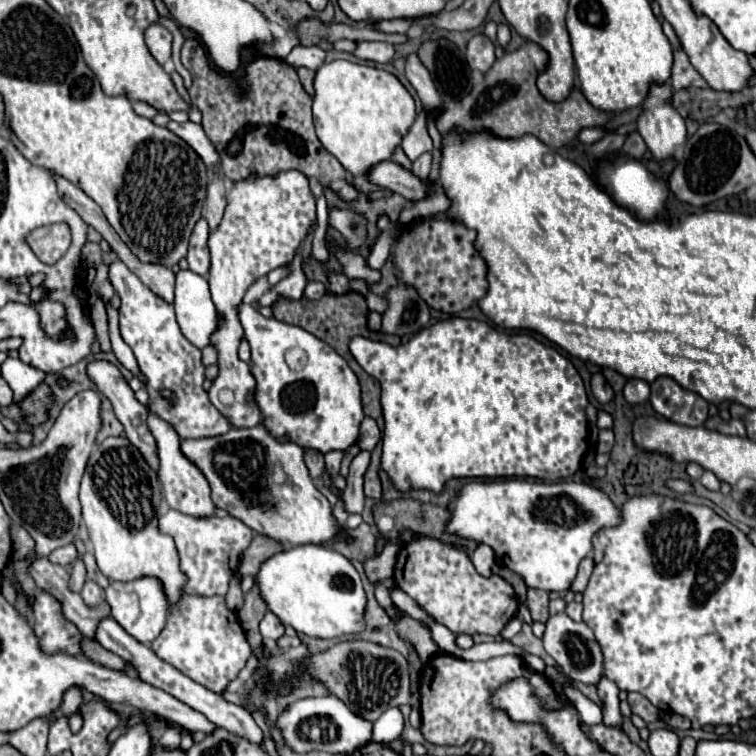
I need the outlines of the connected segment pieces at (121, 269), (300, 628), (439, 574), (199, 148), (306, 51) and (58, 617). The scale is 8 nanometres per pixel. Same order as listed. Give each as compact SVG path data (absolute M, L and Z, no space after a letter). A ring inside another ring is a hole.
M121 259L109 265L109 281L115 293L121 297L121 307L119 307L121 337L133 349L139 367L147 377L145 387L151 395L149 411L155 411L155 393L171 391L175 401L169 407L169 413L161 417L165 421L171 421L171 425L175 425L175 431L183 439L203 439L203 437L217 437L227 433L231 425L227 425L225 417L219 417L219 413L215 413L215 407L211 405L211 401L207 401L207 393L201 387L205 381L201 351L183 337L175 319L173 305L159 301L159 297L155 297L139 281L139 277L127 269L127 265Z
M299 545L283 549L265 559L255 575L255 587L281 623L291 625L297 633L309 637L331 639L339 635L359 633L365 613L365 591L357 569L335 549L323 545Z
M419 537L419 539L407 543L399 551L399 557L397 557L397 563L395 563L395 575L393 577L395 577L395 583L399 585L399 589L403 589L435 621L439 621L441 625L445 625L453 633L499 635L501 629L505 627L505 623L517 615L517 597L515 597L513 587L505 579L501 579L497 575L491 575L489 579L481 577L475 571L469 555L463 549L445 545L445 543L441 543L437 539L431 539L431 537Z
M169 121L167 129L171 129L175 135L179 135L183 141L187 141L197 151L197 155L205 161L205 165L219 165L219 155L215 153L215 147L207 139L207 135L205 135L205 131L203 131L203 127L199 123Z
M313 45L313 47L293 47L293 51L285 57L285 61L293 67L309 67L309 69L319 69L325 63L325 49Z
M37 591L33 601L33 631L43 653L67 653L81 657L81 631L75 623L65 619L61 601L47 591Z

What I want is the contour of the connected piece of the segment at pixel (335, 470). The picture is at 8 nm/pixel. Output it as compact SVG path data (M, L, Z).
M331 451L331 453L324 454L325 468L328 474L333 479L333 485L341 491L341 485L345 485L345 477L341 477L339 470L343 453L341 451Z

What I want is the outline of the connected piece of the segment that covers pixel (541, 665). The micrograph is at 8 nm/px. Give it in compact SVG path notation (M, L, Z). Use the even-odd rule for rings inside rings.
M525 652L523 655L521 655L521 659L526 662L526 666L529 667L531 670L538 673L544 673L546 664L538 656Z

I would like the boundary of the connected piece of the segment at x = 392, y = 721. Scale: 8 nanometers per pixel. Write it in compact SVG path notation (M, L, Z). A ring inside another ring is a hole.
M391 707L373 723L373 741L387 745L399 735L399 729L403 729L403 715L397 707Z

